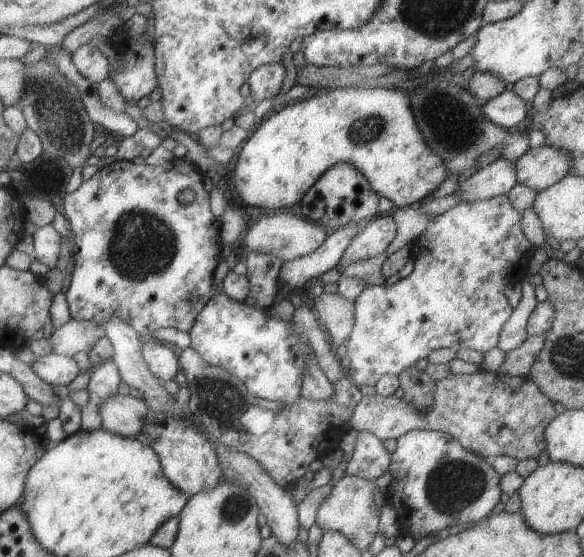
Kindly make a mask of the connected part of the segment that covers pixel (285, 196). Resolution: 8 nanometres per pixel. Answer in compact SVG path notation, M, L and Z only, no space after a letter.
M337 88L300 98L266 118L238 154L235 185L242 200L254 206L254 210L282 210L300 204L310 187L334 164L354 166L368 179L373 192L392 200L395 208L421 205L449 178L448 166L426 146L420 134L406 92L389 88Z

